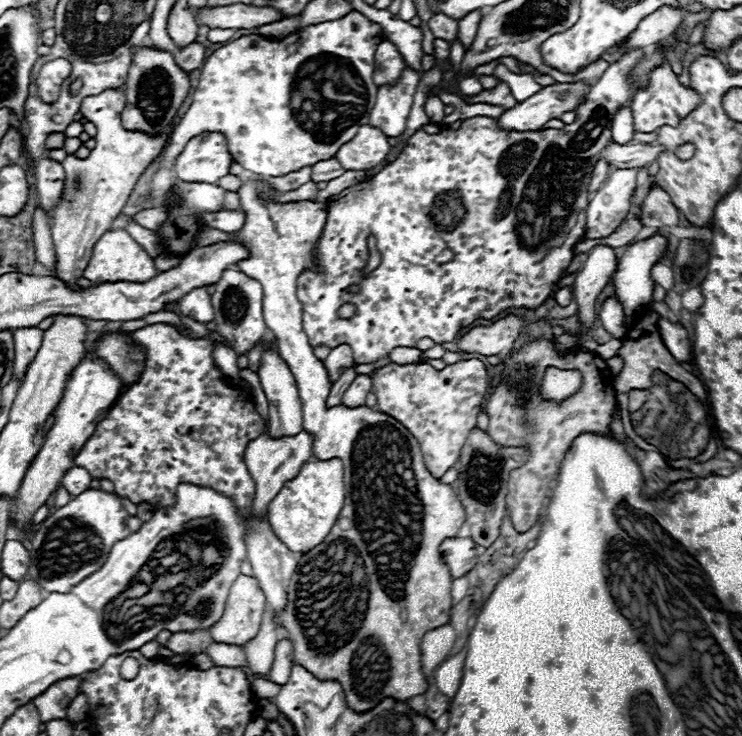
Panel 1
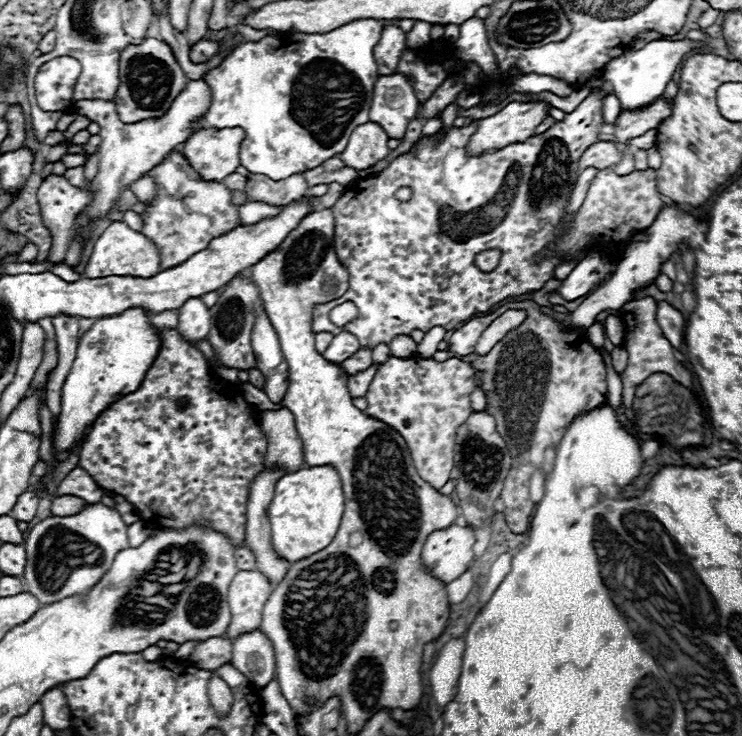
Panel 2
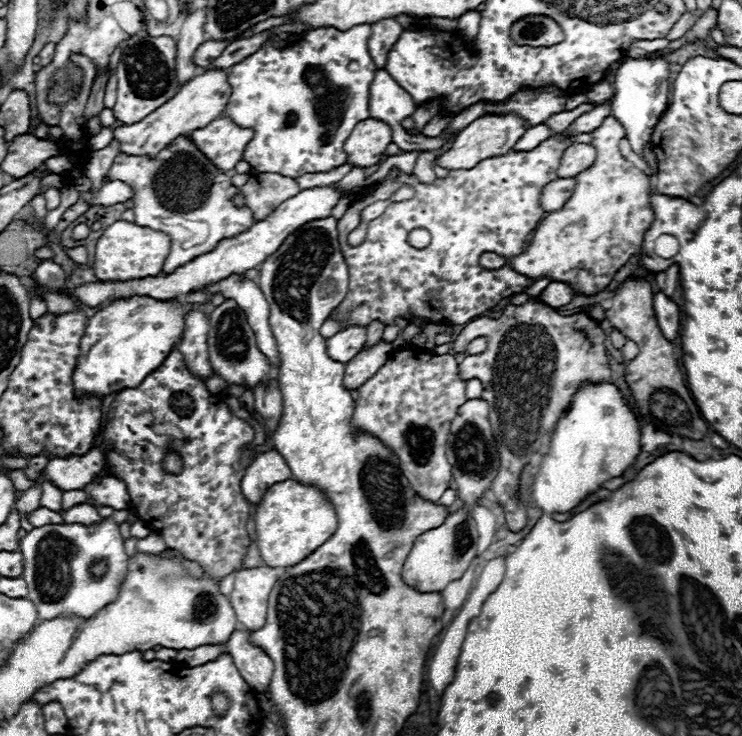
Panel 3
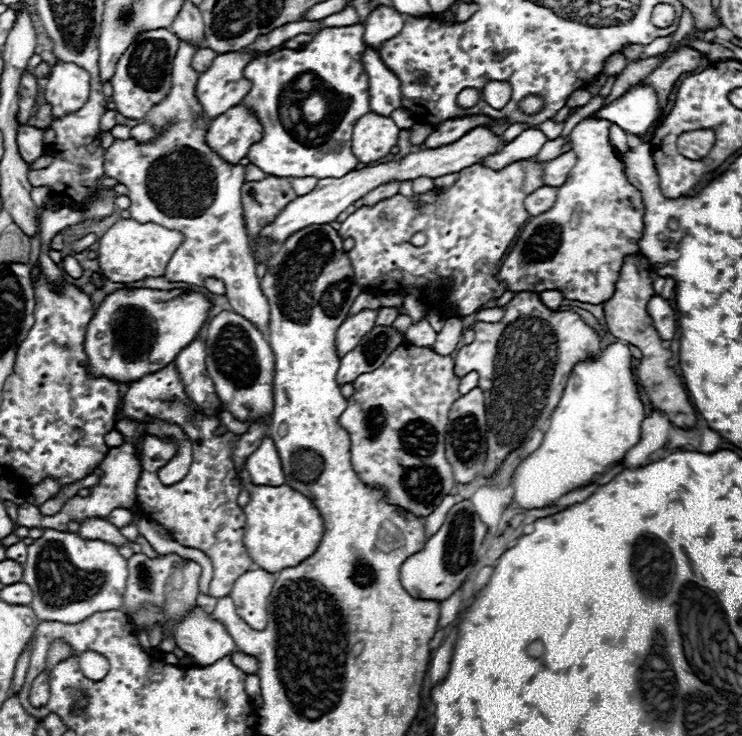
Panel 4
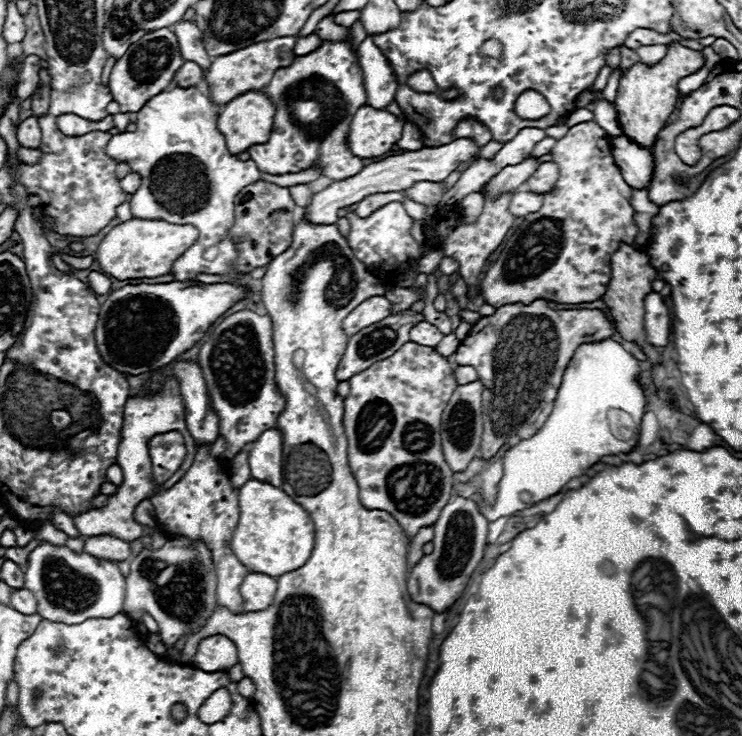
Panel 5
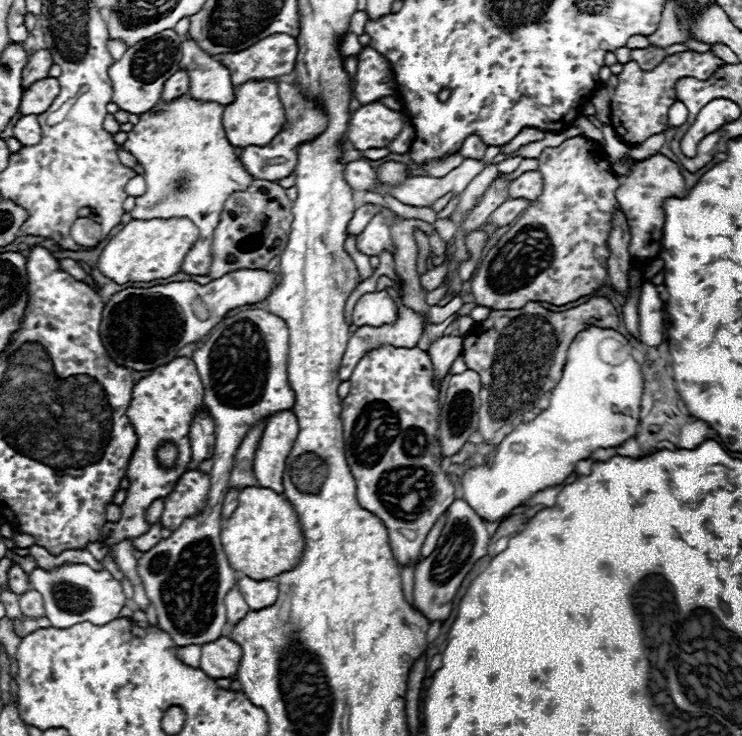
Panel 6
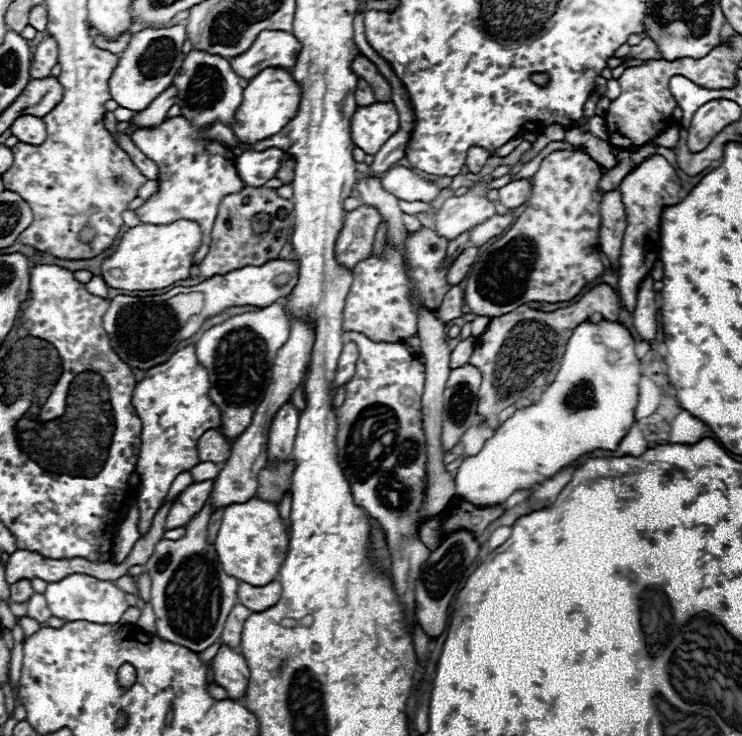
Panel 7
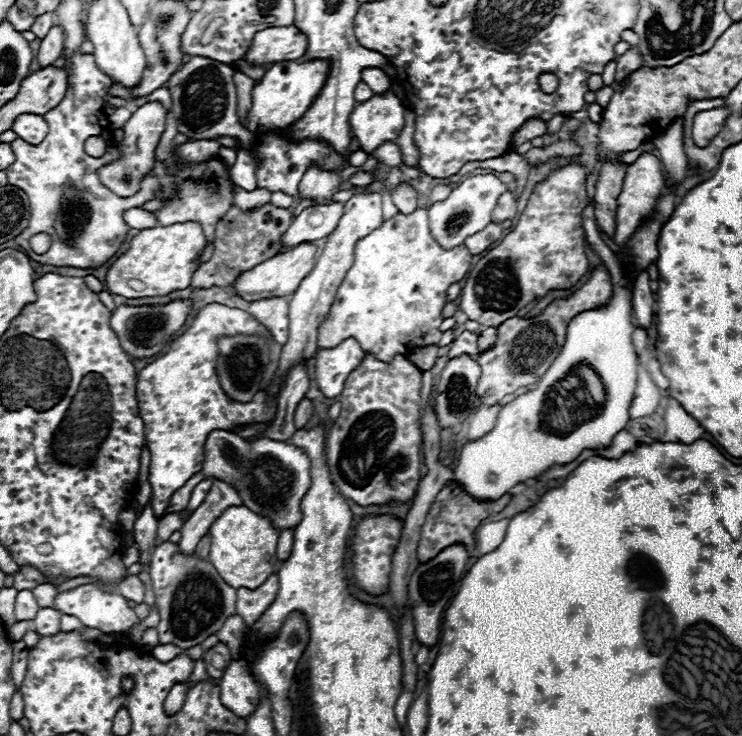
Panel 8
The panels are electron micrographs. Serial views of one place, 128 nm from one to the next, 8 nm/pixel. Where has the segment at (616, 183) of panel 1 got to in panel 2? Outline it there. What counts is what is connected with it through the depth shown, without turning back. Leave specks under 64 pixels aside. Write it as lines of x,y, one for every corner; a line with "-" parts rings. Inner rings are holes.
626,146
626,152
624,152
624,158
620,164
614,166
614,172
624,176
624,174
630,174
634,172
634,158
632,158
632,152
630,152
630,146

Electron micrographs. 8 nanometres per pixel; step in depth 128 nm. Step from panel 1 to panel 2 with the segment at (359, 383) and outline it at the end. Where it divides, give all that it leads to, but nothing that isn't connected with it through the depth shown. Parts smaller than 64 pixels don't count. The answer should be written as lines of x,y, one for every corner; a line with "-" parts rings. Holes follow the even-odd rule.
370,366
368,370
358,372
356,376
350,376
348,378
348,384
346,386
348,386
348,392
350,392
352,398
360,398
360,396
364,396
368,392
368,386
370,386
374,374
376,374
376,368
378,366

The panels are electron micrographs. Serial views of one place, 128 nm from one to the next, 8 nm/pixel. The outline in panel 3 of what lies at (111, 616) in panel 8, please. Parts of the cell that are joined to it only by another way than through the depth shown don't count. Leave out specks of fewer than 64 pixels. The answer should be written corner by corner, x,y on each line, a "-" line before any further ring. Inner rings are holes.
104,518
98,524
46,524
30,530
20,540
20,552
24,554
24,572
22,578
28,584
28,598
36,604
38,620
50,620
58,614
76,614
76,616
92,616
104,604
110,604
118,596
118,584
126,572
126,552
124,540
120,536
120,528
114,518

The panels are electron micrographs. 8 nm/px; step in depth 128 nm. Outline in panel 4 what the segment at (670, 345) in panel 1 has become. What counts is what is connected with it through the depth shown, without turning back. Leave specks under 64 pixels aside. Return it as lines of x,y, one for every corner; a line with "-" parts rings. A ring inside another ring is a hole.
652,296
648,302
648,314
652,316
652,324
662,340
672,340
676,332
676,312
662,296

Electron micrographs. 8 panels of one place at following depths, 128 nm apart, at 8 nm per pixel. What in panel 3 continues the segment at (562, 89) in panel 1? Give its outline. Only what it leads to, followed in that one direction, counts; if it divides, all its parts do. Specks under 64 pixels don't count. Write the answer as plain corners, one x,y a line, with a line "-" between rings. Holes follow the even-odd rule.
486,114
480,116
478,120
474,120
472,124
468,124
460,136
456,138
454,146
438,158
438,164
448,168
448,170
458,170
458,168
472,168
476,166
480,160
492,158
492,156
502,156
508,150
514,148
514,144
520,140
520,136
524,136
526,128
524,128
524,118
518,114

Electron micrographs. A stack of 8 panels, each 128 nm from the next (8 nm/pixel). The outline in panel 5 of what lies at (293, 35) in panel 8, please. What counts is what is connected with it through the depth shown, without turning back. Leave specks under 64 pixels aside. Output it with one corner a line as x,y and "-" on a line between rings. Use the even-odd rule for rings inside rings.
280,36
280,38
268,40
268,42
256,42
256,44
250,44
248,48
218,56
210,64
208,72
204,74
204,82
208,86
208,98
214,104
224,106
230,100
234,100
236,96
244,94
244,92
262,90
270,82
276,68
288,66
294,60
294,42
296,42
296,38
298,36

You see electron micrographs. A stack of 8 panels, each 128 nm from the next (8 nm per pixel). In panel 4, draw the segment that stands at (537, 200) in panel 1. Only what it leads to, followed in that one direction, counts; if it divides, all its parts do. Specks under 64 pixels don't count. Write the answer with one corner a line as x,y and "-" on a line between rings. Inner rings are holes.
534,158
512,162
512,164
504,166
502,170
492,170
492,168
488,168
488,166
484,166
484,164
478,162
478,164
470,166
470,168
460,170
460,172
458,172
458,180
456,180
450,188
446,188
446,190
444,190
444,188
434,188
434,190
430,190
430,192
426,192
426,194
414,194
412,200
408,200
408,198
402,196
402,194
396,194
396,196
390,196
390,198
386,198
386,200
376,202
374,206
362,206
362,208
358,208
356,212
352,212
352,214
342,222
342,226
340,226
340,230
338,230
338,234
340,234
344,240
346,240
346,238
352,238
352,240
354,240
354,248
348,250
348,258
350,258
350,262
352,262
352,270
354,270
354,282
356,282
362,290
376,292
376,294
390,294
390,292
406,294
406,290
418,288
418,290
422,292
422,296
426,298
426,302
428,302
432,308
436,308
438,312
442,312
442,314
444,314
444,312
454,312
458,318
466,318
466,316
470,316
470,314
476,314
486,302
490,302
490,300
494,300
494,298
500,298
500,296
506,292
506,288
508,288
506,282
500,282
500,280
496,278
496,274
498,274
498,270
500,270
500,260
502,260
504,252
508,250
508,246
512,244
512,240
516,238
516,234
520,232
520,228
532,218
532,216
528,214
526,206
524,206
524,198
526,198
528,194
532,194
536,188
544,186
544,182
542,182
544,166
546,166
546,162
534,162
-
416,232
426,232
426,236
428,236
426,244
420,246
420,248
416,248
416,246
410,244
410,238
412,238
412,234
416,234
-
440,278
450,278
450,280
452,280
450,290
448,290
448,284
442,284
442,282
440,282

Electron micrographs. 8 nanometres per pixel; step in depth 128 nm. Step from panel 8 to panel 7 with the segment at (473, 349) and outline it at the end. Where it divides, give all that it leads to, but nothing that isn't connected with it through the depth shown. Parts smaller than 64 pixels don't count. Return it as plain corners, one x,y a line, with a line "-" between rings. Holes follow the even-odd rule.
474,336
466,338
464,342
460,342
454,350
452,350
452,360
450,360
450,368
460,368
464,364
468,364
468,358
472,356
472,348
474,348

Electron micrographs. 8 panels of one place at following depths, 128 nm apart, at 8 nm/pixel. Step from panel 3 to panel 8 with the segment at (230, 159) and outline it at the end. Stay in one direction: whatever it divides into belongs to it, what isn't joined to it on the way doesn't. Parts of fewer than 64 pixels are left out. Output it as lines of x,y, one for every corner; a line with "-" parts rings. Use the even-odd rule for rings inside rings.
308,60
304,64
296,62
278,62
272,64
260,82
252,88
252,106
248,110
246,128
254,134
262,134
268,130
282,130
296,122
312,104
316,94
322,90
328,74
326,60

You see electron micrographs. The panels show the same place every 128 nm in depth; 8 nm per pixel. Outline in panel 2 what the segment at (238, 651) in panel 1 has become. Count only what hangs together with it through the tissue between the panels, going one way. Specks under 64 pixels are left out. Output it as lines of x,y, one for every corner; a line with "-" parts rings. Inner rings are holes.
212,637
200,642
190,660
198,668
214,670
232,660
232,642
223,637

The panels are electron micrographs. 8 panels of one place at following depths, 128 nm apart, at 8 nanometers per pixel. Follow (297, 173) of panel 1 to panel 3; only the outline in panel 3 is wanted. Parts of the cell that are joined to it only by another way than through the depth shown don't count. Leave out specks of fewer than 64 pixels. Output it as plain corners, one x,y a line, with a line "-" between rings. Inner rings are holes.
252,174
240,192
246,196
246,206
252,210
254,220
262,220
268,212
274,212
284,200
288,200
288,196
296,196
300,186
290,176

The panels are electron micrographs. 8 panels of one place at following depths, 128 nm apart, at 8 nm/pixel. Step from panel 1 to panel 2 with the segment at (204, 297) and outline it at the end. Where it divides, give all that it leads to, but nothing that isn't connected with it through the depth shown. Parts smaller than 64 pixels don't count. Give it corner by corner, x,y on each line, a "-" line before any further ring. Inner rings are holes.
190,298
180,310
178,310
178,332
190,342
206,338
210,332
210,312
208,306
202,302
202,298

